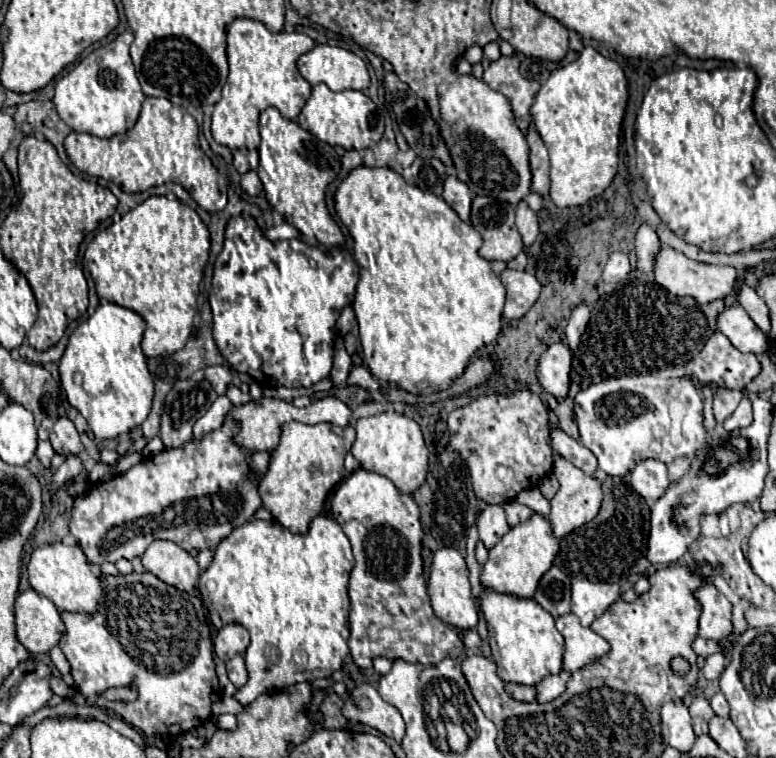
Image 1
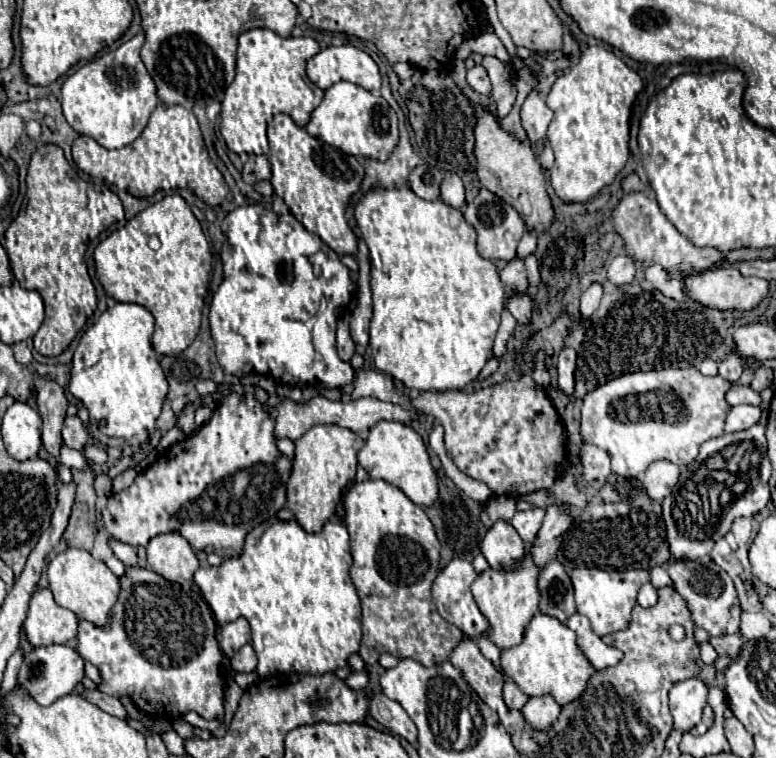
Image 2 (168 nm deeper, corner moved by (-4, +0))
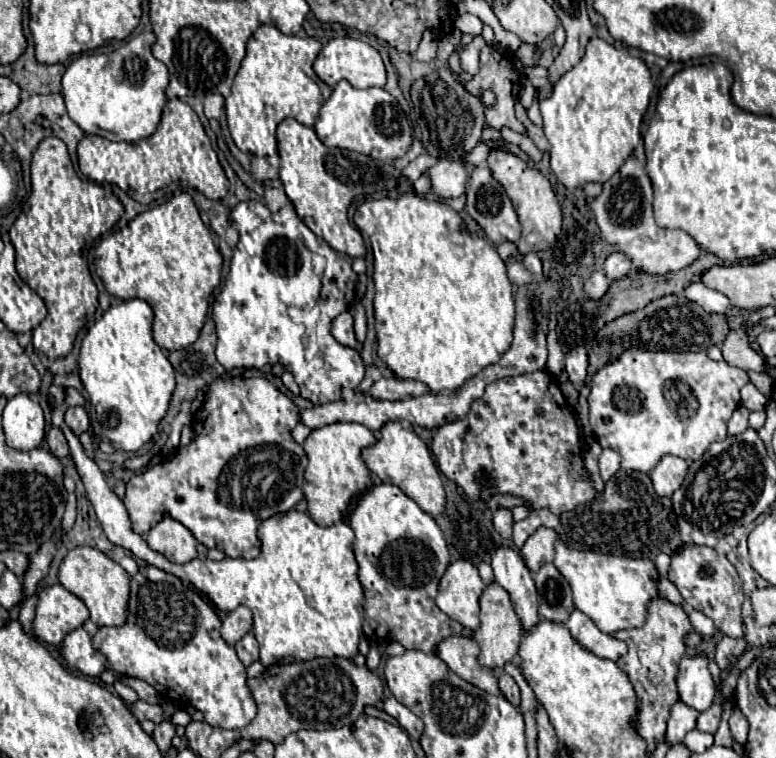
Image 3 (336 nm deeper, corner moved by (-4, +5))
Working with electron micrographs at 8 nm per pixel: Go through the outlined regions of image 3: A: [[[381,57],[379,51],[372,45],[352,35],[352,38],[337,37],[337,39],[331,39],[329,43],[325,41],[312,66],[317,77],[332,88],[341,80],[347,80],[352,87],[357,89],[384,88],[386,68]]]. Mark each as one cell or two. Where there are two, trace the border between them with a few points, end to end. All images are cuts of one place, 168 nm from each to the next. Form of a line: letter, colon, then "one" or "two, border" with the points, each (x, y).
A: one

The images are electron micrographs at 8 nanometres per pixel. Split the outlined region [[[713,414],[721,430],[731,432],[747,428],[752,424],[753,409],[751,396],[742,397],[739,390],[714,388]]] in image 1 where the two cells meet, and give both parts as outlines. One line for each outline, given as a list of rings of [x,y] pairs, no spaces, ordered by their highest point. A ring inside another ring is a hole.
[[[724,387],[714,388],[713,414],[718,427],[731,417],[741,399],[741,391],[726,390]]]
[[[741,396],[737,409],[735,409],[735,412],[731,414],[731,417],[720,428],[727,432],[747,428],[747,426],[752,424],[752,419],[753,409],[751,396],[745,398]]]

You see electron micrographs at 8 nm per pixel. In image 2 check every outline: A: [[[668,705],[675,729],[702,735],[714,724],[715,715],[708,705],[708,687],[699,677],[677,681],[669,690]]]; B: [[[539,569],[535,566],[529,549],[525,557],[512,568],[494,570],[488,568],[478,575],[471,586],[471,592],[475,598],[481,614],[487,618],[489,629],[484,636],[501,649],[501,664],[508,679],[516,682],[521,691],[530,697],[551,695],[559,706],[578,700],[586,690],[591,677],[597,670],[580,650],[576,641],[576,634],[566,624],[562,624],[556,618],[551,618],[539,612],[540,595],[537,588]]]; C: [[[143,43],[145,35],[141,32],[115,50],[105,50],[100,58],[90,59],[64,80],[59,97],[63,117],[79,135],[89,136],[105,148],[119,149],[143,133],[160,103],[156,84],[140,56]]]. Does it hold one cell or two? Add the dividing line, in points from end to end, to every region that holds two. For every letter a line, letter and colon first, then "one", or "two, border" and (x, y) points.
A: two, border (707, 704), (701, 712), (700, 721), (692, 729), (693, 731)
B: two, border (538, 611), (526, 625), (522, 639), (518, 644), (501, 650)
C: one

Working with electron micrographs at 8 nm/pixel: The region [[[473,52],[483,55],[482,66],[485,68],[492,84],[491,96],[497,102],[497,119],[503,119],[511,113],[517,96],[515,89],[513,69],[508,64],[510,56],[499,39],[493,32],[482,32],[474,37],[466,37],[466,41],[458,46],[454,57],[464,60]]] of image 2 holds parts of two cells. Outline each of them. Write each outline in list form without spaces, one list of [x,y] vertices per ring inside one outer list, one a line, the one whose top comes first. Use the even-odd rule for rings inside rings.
[[[482,32],[480,35],[474,35],[474,37],[466,37],[466,41],[458,46],[454,57],[465,61],[473,52],[482,54],[483,57],[494,56],[503,63],[510,62],[510,56],[503,45],[503,41],[493,32]]]
[[[485,56],[482,60],[492,84],[491,96],[497,102],[497,119],[503,119],[511,113],[517,96],[513,69],[508,63],[503,63],[494,56]]]

